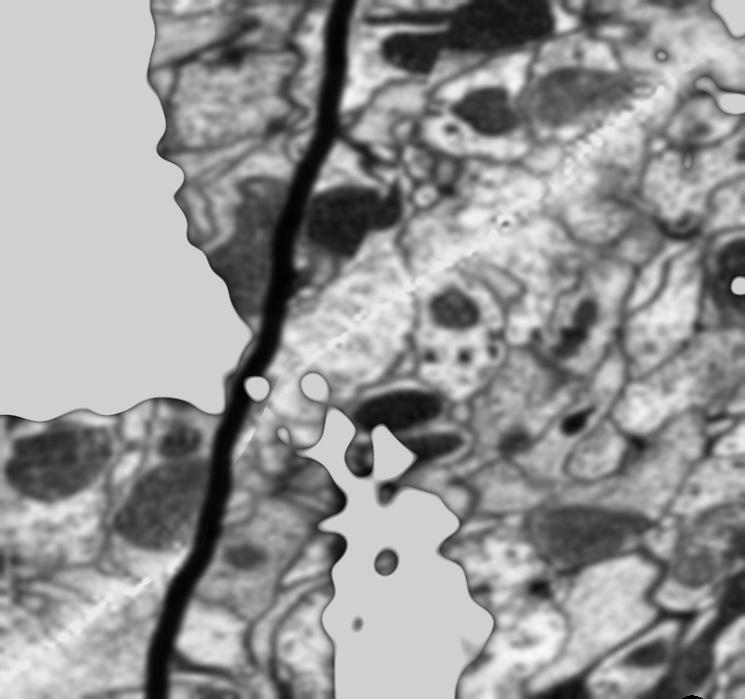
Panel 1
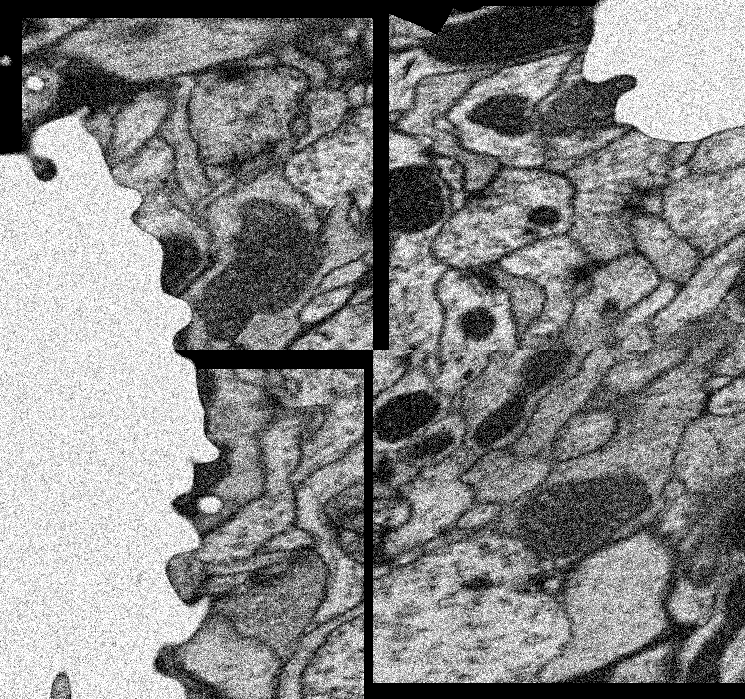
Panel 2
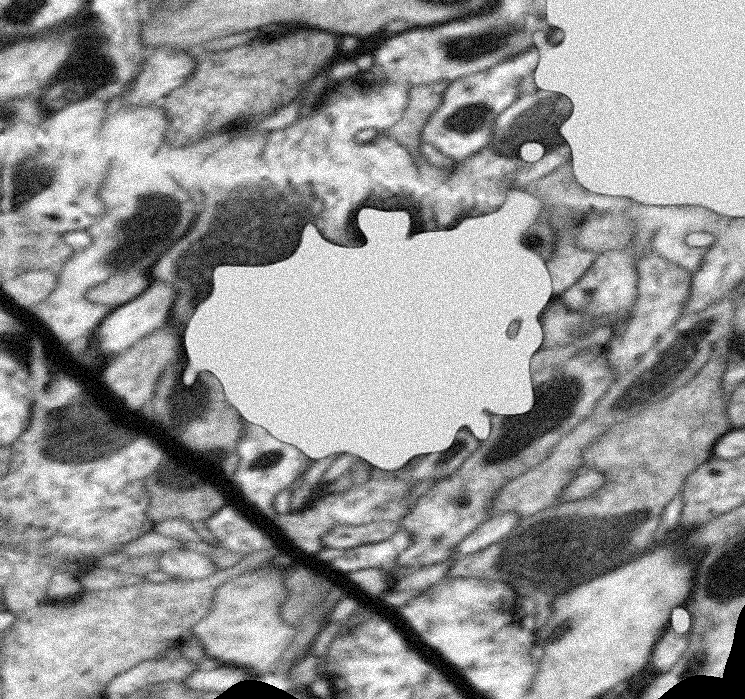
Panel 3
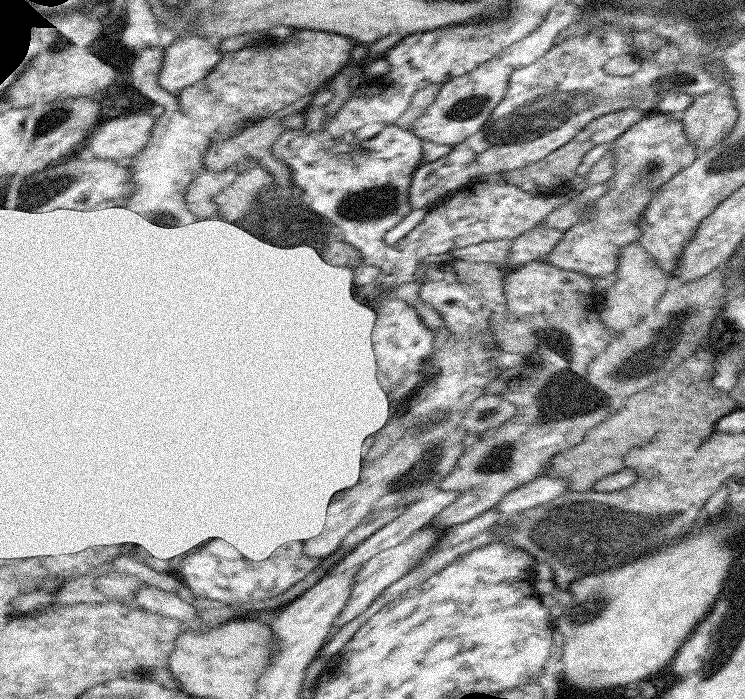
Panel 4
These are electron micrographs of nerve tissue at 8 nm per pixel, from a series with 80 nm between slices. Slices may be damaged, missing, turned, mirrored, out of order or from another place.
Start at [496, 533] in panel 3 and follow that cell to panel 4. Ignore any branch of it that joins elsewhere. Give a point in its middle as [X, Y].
[540, 493]

